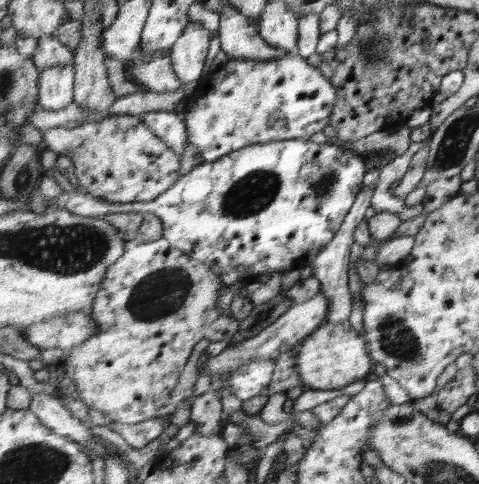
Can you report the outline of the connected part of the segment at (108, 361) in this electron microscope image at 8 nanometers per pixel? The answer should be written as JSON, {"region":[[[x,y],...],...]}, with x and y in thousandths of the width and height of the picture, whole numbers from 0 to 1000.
{"region":[[[342,490],[324,500],[273,504],[263,523],[221,560],[186,651],[203,669],[192,700],[136,727],[127,750],[138,777],[161,798],[169,826],[209,847],[240,876],[286,876],[324,862],[324,851],[353,826],[357,802],[374,785],[374,769],[390,752],[403,715],[432,698],[438,707],[482,707],[503,663],[461,645],[457,610],[468,583],[436,550],[405,537]]]}

